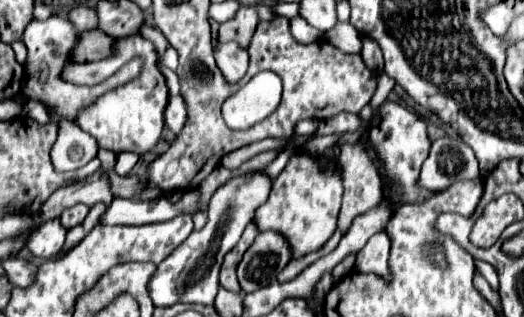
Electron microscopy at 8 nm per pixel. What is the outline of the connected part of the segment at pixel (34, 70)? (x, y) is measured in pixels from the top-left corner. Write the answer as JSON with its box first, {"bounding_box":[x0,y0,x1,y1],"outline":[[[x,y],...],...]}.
{"bounding_box":[22,16,143,120],"outline":[[[50,16],[48,20],[32,20],[28,26],[26,26],[26,32],[24,32],[24,38],[22,42],[26,44],[28,48],[28,62],[26,62],[26,76],[24,76],[24,86],[22,86],[22,94],[28,98],[28,100],[40,100],[48,106],[50,112],[54,112],[56,116],[60,118],[66,118],[66,120],[76,120],[78,112],[88,108],[96,98],[100,98],[104,92],[124,84],[126,80],[126,74],[132,76],[132,79],[136,78],[142,71],[143,61],[140,58],[134,58],[128,64],[123,65],[123,70],[119,70],[108,80],[100,82],[100,84],[94,84],[94,86],[78,86],[78,84],[70,84],[66,80],[62,80],[62,68],[70,62],[70,54],[72,50],[76,48],[78,44],[78,38],[80,34],[76,32],[74,24],[64,18],[64,16]]]}

